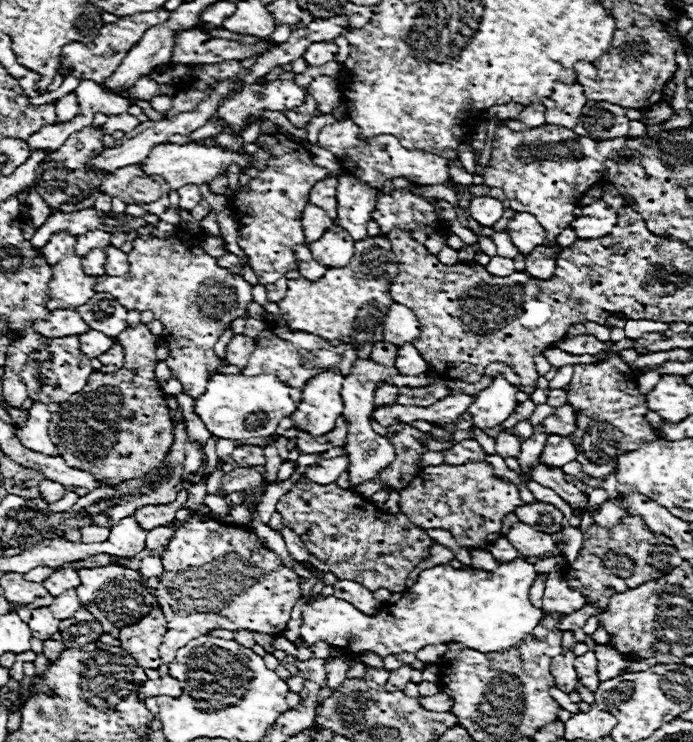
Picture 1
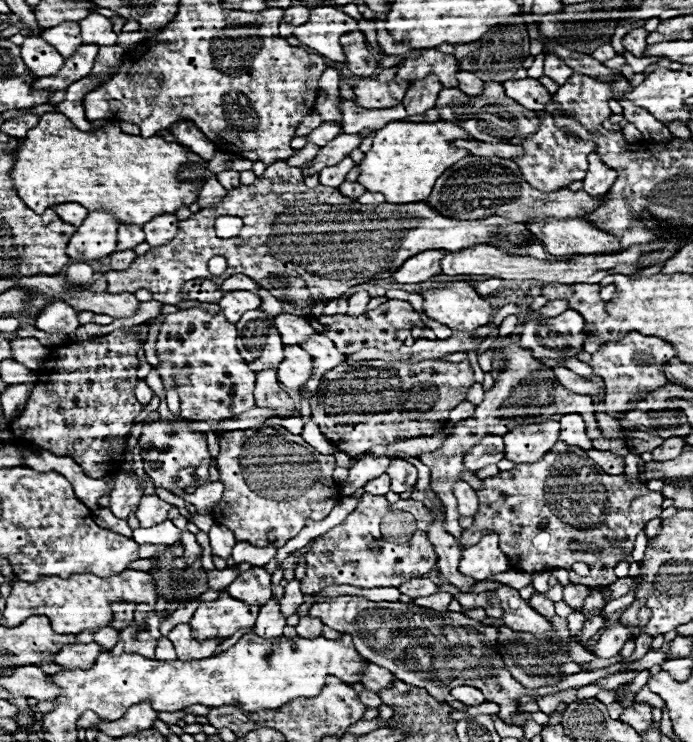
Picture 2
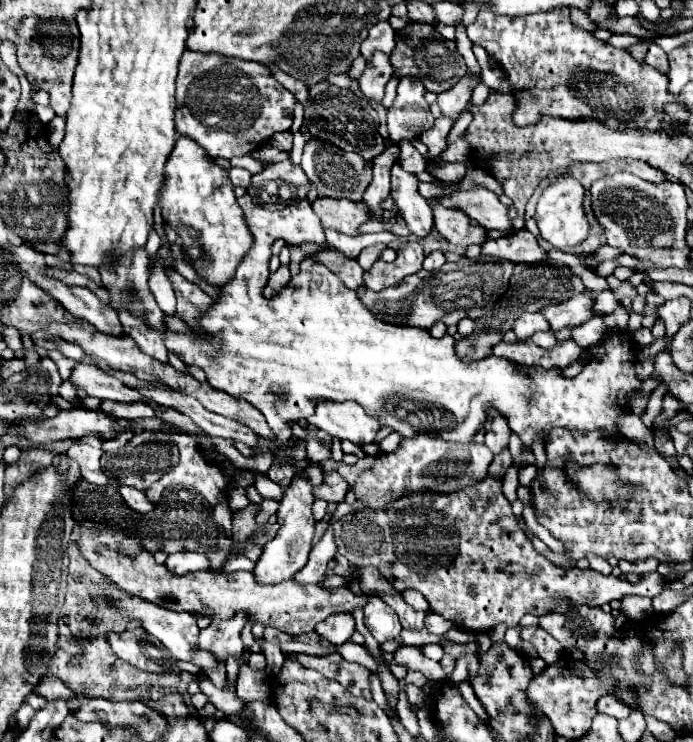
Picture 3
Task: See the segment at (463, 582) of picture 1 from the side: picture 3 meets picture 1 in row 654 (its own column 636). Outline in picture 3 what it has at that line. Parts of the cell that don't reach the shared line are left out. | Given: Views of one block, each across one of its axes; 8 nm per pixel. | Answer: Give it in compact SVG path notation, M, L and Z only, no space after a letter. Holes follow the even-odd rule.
M244 194L242 198L238 198L238 204L240 204L240 208L244 210L244 216L246 216L248 228L250 228L250 232L252 232L252 236L254 236L254 244L252 244L252 248L248 250L248 254L244 256L244 260L238 264L236 274L232 276L232 280L230 280L228 284L224 284L224 286L218 290L218 298L216 298L216 302L214 302L208 310L202 312L202 316L200 316L200 328L194 330L194 328L190 326L190 332L186 332L186 334L172 332L172 330L166 328L166 330L164 330L164 344L166 344L166 348L168 348L172 354L182 356L182 358L186 360L186 364L190 364L190 366L200 366L208 376L212 376L212 378L208 380L208 384L214 386L216 390L224 390L224 392L228 392L228 394L232 394L232 396L248 398L248 402L250 402L252 406L256 406L256 408L266 416L270 428L272 428L274 434L276 434L276 442L282 442L282 444L288 442L288 440L292 438L292 424L296 424L296 422L302 420L302 418L310 418L310 416L314 414L316 404L318 404L318 402L324 402L324 400L328 400L328 402L348 402L348 400L352 400L352 402L360 404L360 406L366 410L366 414L372 414L372 416L376 414L382 426L390 426L390 428L394 428L402 438L412 438L412 436L420 434L418 428L414 428L408 420L396 416L396 414L386 406L386 402L392 400L392 398L396 398L396 396L400 396L400 398L404 398L404 400L410 400L410 402L432 404L432 406L436 406L436 408L444 408L444 410L448 412L448 414L446 414L446 440L448 440L448 442L472 442L476 430L482 428L484 422L486 422L486 412L484 412L486 406L496 406L496 408L506 416L510 428L520 436L520 440L522 440L522 444L524 444L526 448L530 448L532 442L538 438L538 436L536 436L538 430L544 432L544 436L542 436L542 440L544 440L546 434L548 434L548 430L552 430L552 428L556 428L556 426L570 428L570 430L574 430L574 428L576 428L576 430L596 430L596 428L602 428L602 430L606 430L606 432L618 434L618 430L616 430L616 426L614 426L614 420L616 420L618 416L630 412L626 404L628 404L630 396L634 396L636 388L640 386L640 380L634 376L634 360L636 360L636 354L634 354L634 350L630 350L630 344L628 344L626 340L606 340L606 342L600 340L598 344L590 346L590 350L592 350L592 360L584 364L584 370L582 370L576 378L562 378L562 376L558 376L556 370L542 370L542 368L538 368L538 366L520 366L520 364L516 364L516 362L510 362L510 360L504 360L504 358L498 358L498 356L490 356L490 358L484 358L484 360L480 360L480 362L466 364L464 360L456 358L456 354L454 354L454 344L456 344L456 340L454 340L450 334L444 334L442 340L440 340L440 338L432 338L432 336L428 334L428 330L420 330L420 328L414 328L414 326L412 326L412 328L408 328L408 326L394 326L394 324L382 322L380 318L376 318L376 316L374 316L374 314L362 304L362 300L358 298L358 294L356 294L354 290L346 288L344 282L342 282L336 274L332 274L324 264L318 264L318 262L313 259L304 259L300 264L300 272L298 272L296 276L292 276L290 282L288 282L280 292L276 292L272 298L264 298L264 296L262 296L262 288L268 284L268 256L270 256L270 246L268 246L268 244L272 242L272 230L280 230L280 222L318 222L318 218L316 218L316 214L314 214L314 210L312 210L312 206L310 206L308 200L302 200L302 202L290 204L290 206L286 206L284 210L276 210L276 212L264 210L262 206L254 204L252 198L250 198L248 194Z

